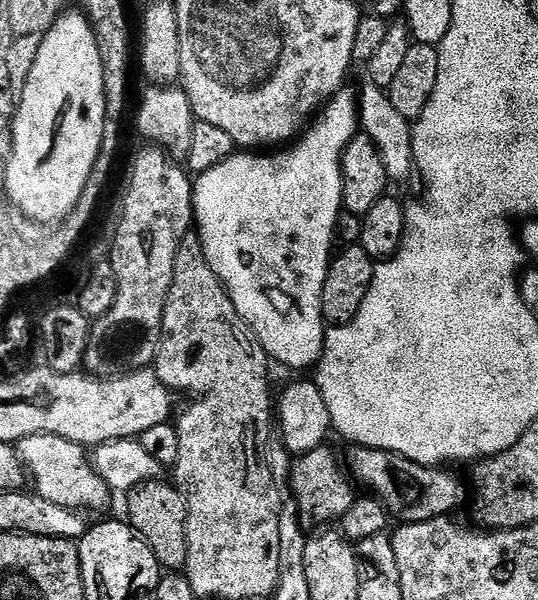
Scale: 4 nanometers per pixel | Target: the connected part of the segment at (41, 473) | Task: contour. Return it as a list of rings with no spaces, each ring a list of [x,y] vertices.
[[[33,434],[23,438],[16,445],[17,457],[24,465],[26,474],[34,483],[34,492],[71,511],[82,512],[85,507],[91,511],[103,511],[111,503],[113,491],[93,468],[88,452],[81,444],[67,441],[53,434]]]

